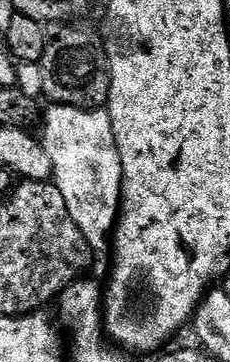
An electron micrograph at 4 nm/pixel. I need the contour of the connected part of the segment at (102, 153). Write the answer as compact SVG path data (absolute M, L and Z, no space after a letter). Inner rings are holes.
M53 104L48 108L38 138L50 158L52 184L64 197L68 214L85 242L98 252L105 244L107 247L121 207L123 166L111 116L104 108L82 110ZM62 154L70 154L70 158L62 158Z

